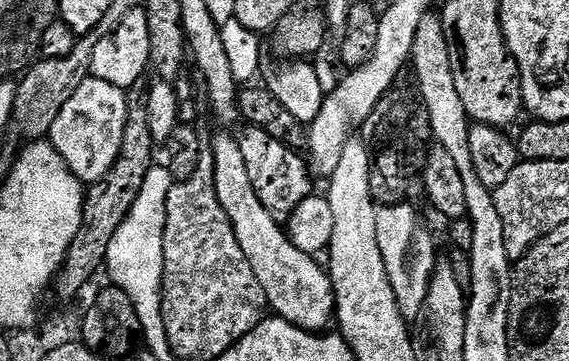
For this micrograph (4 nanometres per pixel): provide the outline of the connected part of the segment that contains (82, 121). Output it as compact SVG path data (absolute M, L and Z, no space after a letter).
M88 77L68 100L68 104L64 104L64 108L60 108L60 112L52 124L48 135L49 142L56 148L56 152L60 152L60 156L66 161L66 167L84 184L103 178L108 172L108 168L112 168L112 164L116 164L116 156L120 156L120 144L124 144L124 124L128 116L126 95L127 91L117 88L106 89L99 78Z

